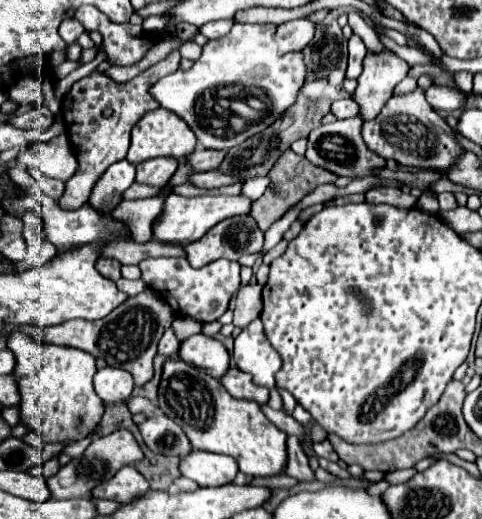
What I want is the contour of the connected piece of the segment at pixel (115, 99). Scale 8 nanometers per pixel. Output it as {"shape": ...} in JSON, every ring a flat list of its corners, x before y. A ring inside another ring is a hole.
{"shape":[[172,51,166,59,158,61,156,65,148,67,144,73,136,75,128,83,116,83,112,77,108,77,104,71,94,69,90,75,82,77,78,83,72,85,70,97,66,95,62,101,62,119,68,129,68,139,72,143,72,149,78,159,78,171,74,177,66,183,66,191,60,197,58,205,62,209,78,209,82,203,88,201,94,183,98,177,116,161,124,159,130,145,130,131,132,127,144,117,144,113,158,109,158,101,152,99,148,89,164,75,170,75,178,69,180,53],[110,107,114,113,112,117,102,117,102,111]]}

